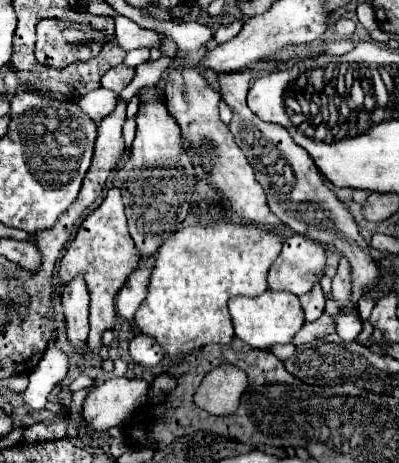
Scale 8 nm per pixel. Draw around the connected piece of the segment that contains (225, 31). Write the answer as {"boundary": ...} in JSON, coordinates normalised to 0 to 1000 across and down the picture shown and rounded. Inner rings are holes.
{"boundary":[[[591,43],[586,52],[576,52],[576,56],[551,56],[551,60],[541,60],[541,69],[536,69],[536,86],[546,91],[546,95],[561,95],[561,91],[571,91],[571,86],[581,86],[596,69],[602,69],[602,60],[607,60],[607,43]]]}

